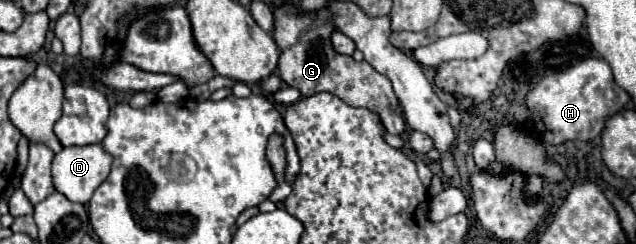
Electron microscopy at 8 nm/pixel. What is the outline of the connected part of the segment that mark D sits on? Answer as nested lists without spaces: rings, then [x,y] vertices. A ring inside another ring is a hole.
[[[99,144],[63,148],[59,154],[55,154],[53,166],[51,166],[55,190],[61,192],[67,200],[79,202],[79,204],[85,204],[91,200],[93,192],[105,182],[109,172],[111,172],[111,156],[105,154],[105,150]]]

